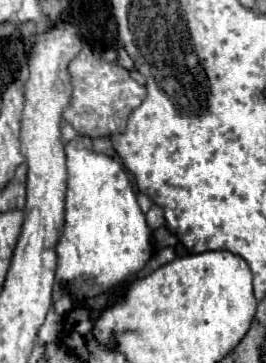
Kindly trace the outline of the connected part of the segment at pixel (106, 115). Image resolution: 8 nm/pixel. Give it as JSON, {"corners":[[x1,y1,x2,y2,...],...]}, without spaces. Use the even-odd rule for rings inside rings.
{"corners":[[83,46,79,56,69,64,71,76,71,102,63,112,63,118,79,132,91,138,109,136,113,132,123,132,129,114,145,100,145,86,137,84,129,72,117,62,101,62,99,56]]}

